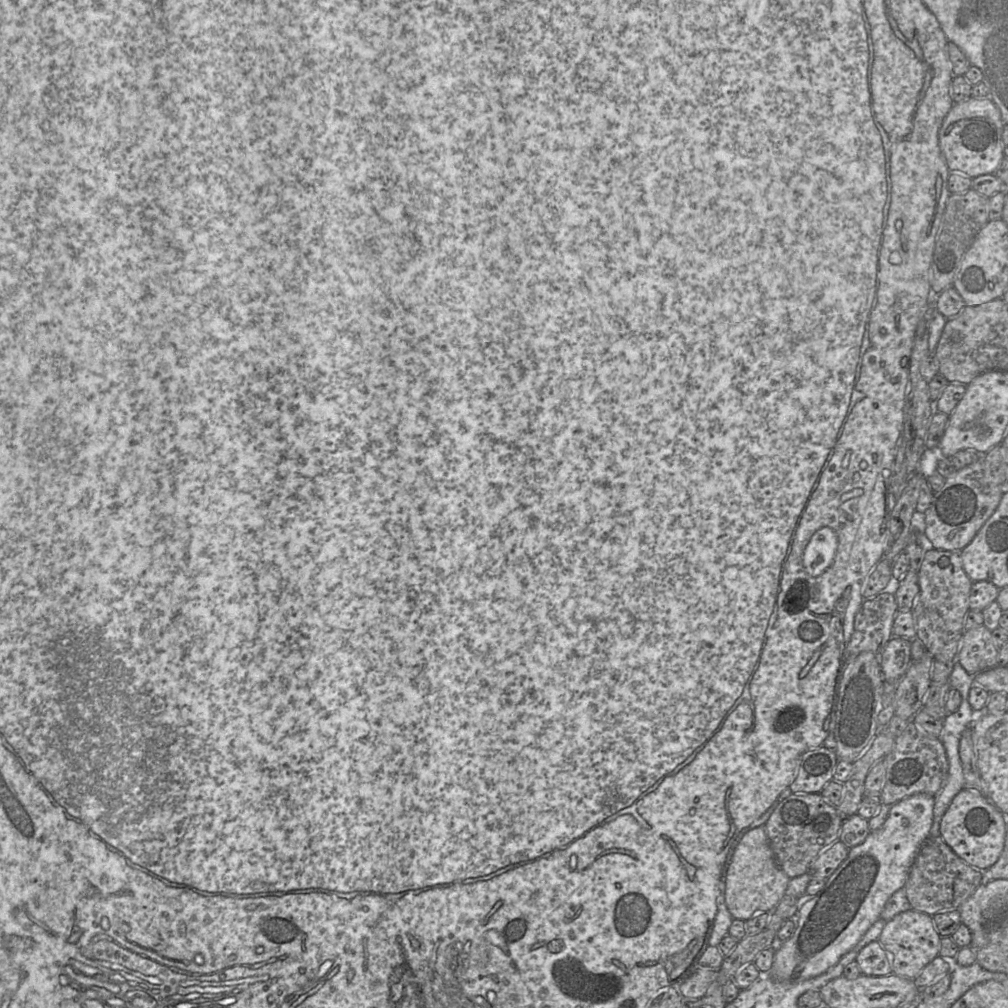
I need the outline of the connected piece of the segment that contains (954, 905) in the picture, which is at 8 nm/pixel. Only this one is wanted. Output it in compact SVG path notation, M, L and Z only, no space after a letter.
M929 836L920 847L904 885L912 909L933 916L955 911L984 883L983 871L968 865L939 836Z

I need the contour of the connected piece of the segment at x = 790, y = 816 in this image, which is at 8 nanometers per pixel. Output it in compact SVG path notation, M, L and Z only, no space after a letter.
M790 793L781 800L764 828L776 865L789 878L806 874L815 858L831 844L839 840L842 818L838 808L819 793Z

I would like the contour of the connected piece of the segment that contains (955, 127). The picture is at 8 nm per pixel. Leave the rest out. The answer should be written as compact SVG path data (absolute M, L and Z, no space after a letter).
M968 98L954 103L941 124L938 141L951 172L975 178L993 174L1004 158L1002 134L1005 123L991 99Z

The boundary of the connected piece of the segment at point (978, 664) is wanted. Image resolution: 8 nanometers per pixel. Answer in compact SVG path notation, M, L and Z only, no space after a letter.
M980 625L964 631L956 662L974 676L997 665L998 650L993 642L991 631Z

